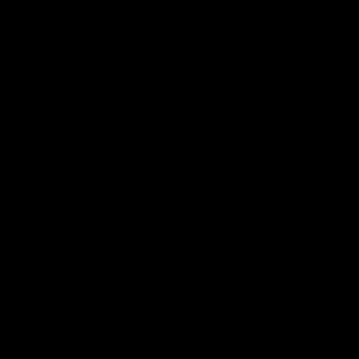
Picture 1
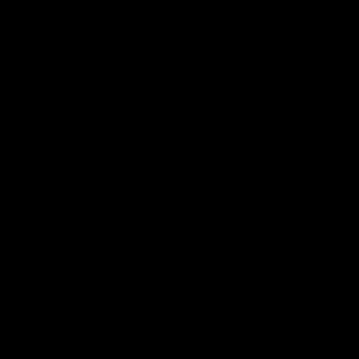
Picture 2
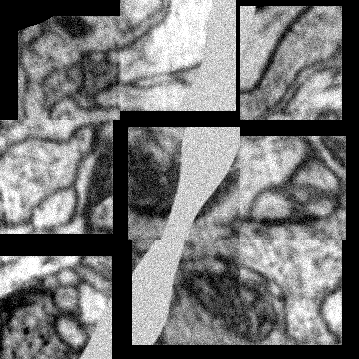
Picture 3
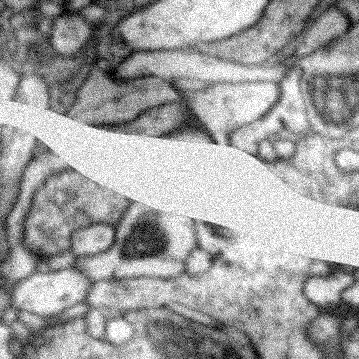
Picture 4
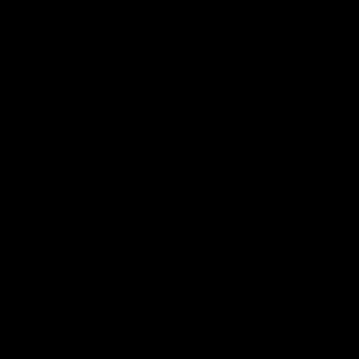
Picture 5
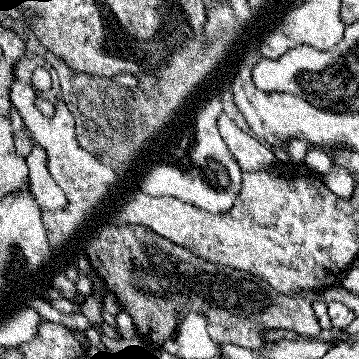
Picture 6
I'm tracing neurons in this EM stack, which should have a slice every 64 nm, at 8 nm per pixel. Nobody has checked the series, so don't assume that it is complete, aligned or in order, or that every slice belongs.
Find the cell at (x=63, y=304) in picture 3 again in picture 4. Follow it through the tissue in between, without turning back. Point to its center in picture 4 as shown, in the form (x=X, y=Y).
(x=257, y=270)

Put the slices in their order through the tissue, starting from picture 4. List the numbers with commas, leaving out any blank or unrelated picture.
4, 3, 6

